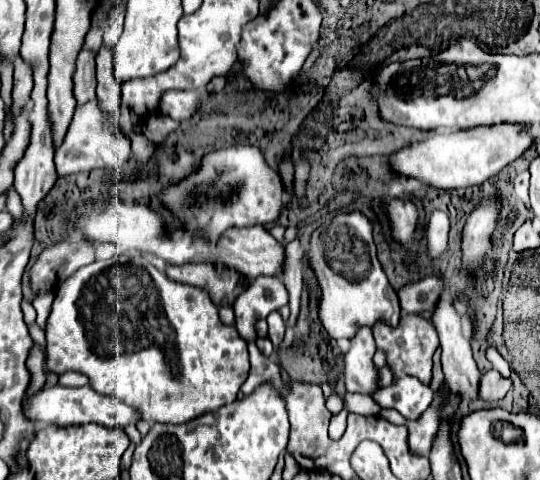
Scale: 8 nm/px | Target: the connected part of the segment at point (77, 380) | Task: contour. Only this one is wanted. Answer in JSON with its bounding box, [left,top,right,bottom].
[59,373,89,387]

